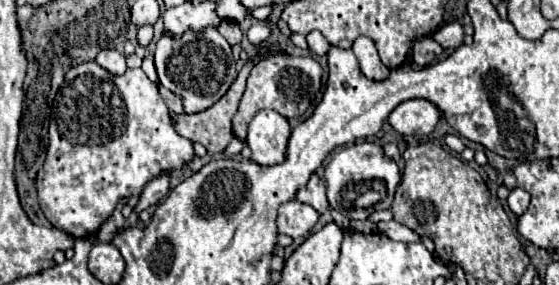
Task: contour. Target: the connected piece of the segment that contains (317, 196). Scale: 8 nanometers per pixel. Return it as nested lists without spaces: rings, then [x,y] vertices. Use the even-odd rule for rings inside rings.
[[[313,174],[311,180],[309,180],[309,184],[307,184],[303,190],[297,192],[297,200],[303,202],[303,204],[313,206],[319,214],[323,214],[323,212],[327,212],[327,208],[329,208],[325,190],[327,190],[327,188],[325,188],[325,182],[321,182],[321,178],[319,178],[317,174]]]

